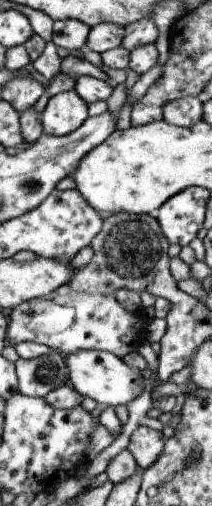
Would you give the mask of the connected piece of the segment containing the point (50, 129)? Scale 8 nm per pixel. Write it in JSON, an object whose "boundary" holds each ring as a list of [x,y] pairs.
{"boundary":[[[75,90],[51,96],[40,113],[42,133],[64,136],[77,129],[88,116],[88,107]]]}

